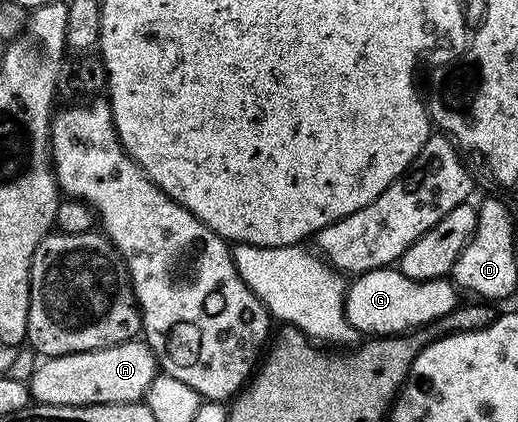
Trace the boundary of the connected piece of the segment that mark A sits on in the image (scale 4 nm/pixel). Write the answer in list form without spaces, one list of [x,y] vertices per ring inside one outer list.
[[[132,340],[109,348],[66,354],[56,358],[44,357],[43,362],[29,377],[31,396],[44,406],[96,406],[110,402],[137,402],[146,395],[149,384],[157,373],[155,353],[147,347],[146,341]]]

